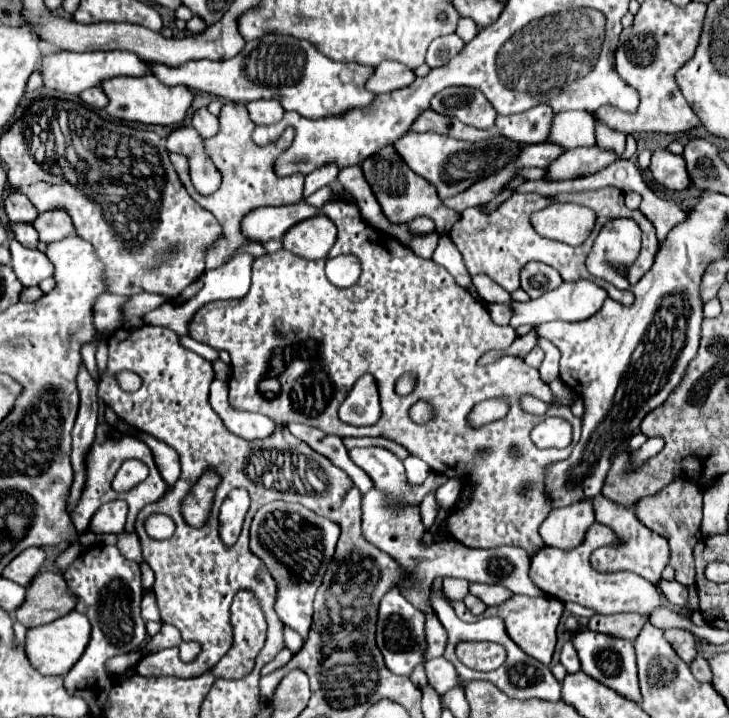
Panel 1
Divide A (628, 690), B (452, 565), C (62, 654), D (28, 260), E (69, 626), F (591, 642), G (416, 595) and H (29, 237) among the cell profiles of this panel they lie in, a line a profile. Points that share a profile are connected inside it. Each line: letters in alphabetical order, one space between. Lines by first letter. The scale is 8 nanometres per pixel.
A F
B G
C E
D
H

